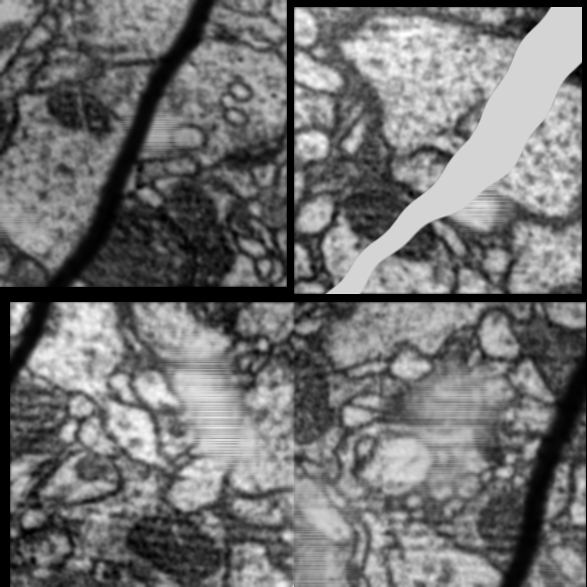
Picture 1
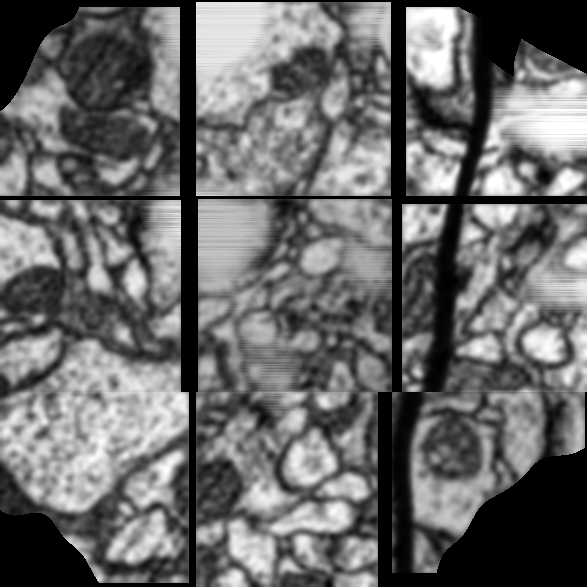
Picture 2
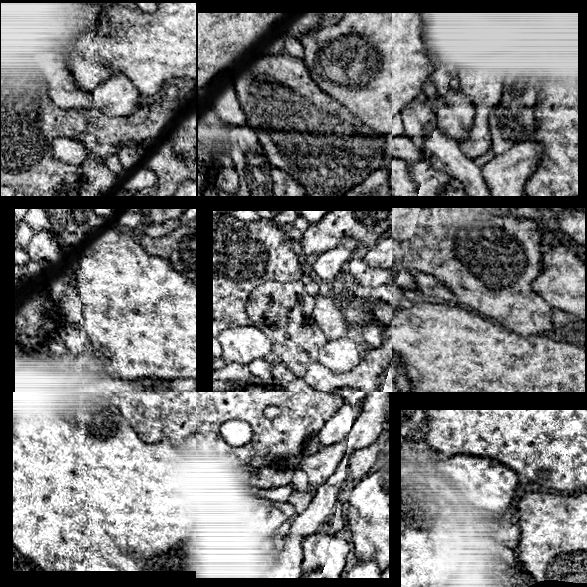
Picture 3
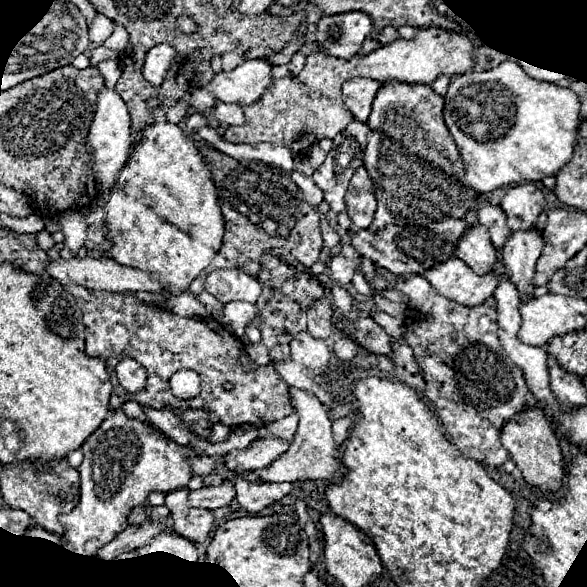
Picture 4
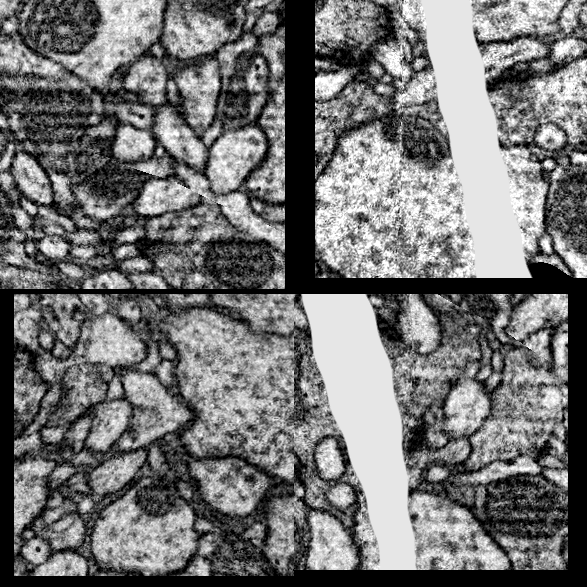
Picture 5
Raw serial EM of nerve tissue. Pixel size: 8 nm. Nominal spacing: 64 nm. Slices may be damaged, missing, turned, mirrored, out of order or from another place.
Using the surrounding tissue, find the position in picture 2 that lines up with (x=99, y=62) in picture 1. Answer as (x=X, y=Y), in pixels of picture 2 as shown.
(x=335, y=115)

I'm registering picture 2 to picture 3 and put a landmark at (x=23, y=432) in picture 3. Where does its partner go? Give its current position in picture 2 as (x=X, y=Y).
(x=312, y=9)

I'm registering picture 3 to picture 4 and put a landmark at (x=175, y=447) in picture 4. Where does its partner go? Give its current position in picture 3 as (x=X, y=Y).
(x=259, y=489)

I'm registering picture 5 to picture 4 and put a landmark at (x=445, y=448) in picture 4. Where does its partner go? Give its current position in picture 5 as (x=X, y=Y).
(x=266, y=337)

